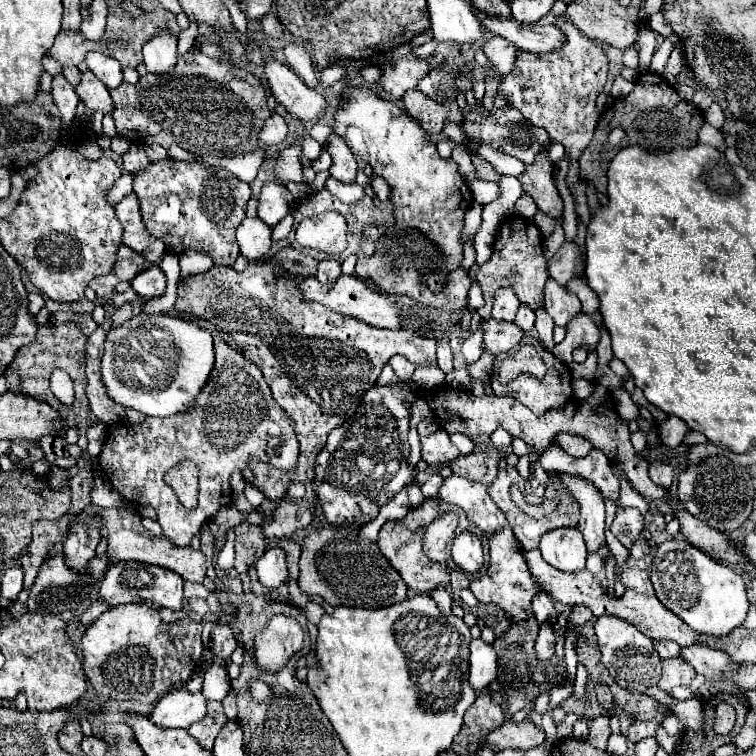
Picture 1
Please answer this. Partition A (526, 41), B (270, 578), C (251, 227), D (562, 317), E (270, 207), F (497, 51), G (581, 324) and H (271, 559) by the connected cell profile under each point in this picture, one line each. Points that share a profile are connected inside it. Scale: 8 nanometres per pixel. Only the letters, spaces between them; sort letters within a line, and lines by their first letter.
A
B H
C
D
E
F
G

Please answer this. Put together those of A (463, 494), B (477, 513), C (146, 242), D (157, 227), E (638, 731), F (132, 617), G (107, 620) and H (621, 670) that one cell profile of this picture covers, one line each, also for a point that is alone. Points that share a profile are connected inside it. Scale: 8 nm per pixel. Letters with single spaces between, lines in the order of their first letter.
A B
C
D
E
F G
H

